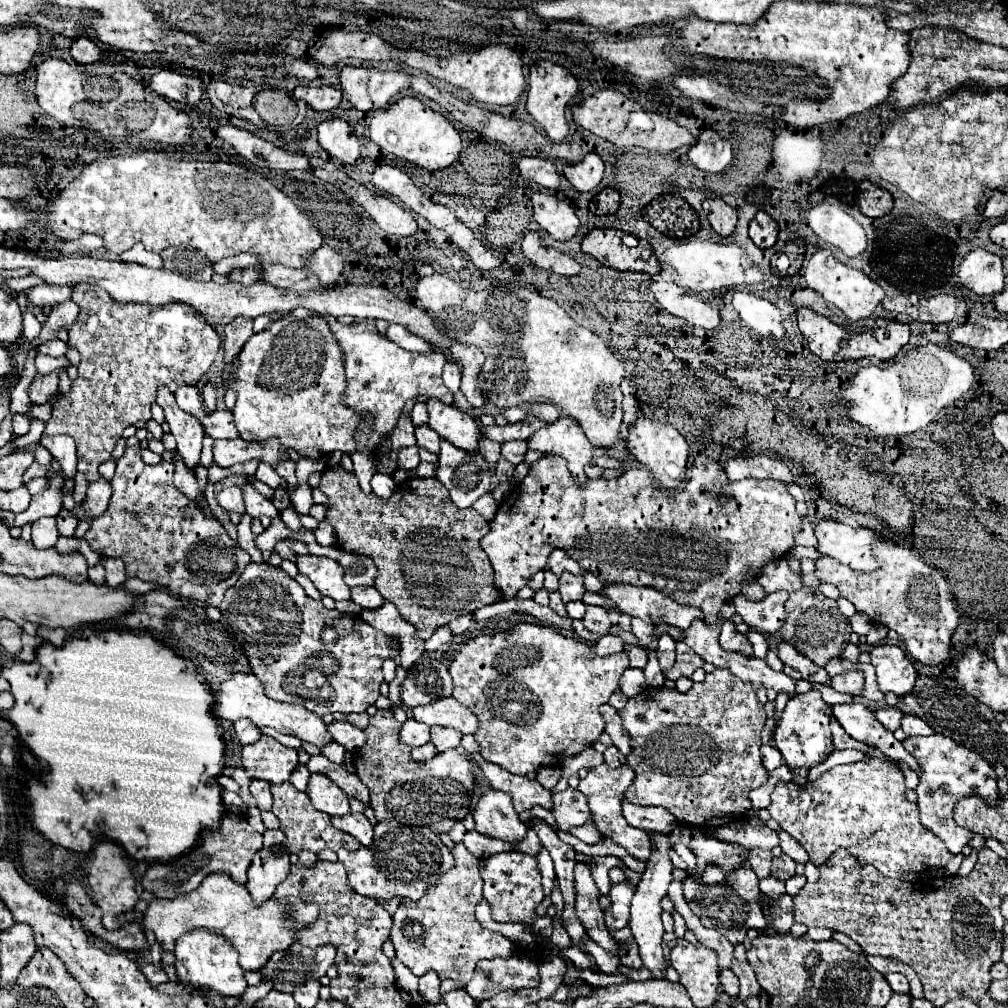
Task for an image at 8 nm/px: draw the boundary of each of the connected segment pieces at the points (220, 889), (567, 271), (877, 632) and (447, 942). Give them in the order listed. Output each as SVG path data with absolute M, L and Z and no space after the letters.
M210 873L198 889L188 895L180 895L178 899L156 899L146 909L140 925L142 929L150 929L156 935L156 943L160 943L162 951L174 951L176 939L180 935L192 933L196 929L208 929L222 935L240 955L240 967L244 971L258 971L264 967L268 957L274 951L284 951L294 943L294 931L284 923L284 903L294 903L294 919L298 925L310 925L316 921L318 909L316 905L300 903L296 899L268 899L268 903L256 907L252 897L244 885L234 883L226 873Z
M529 232L521 242L523 254L540 269L558 273L558 275L578 275L580 263L574 261L570 255L560 253L554 247L542 245L537 232Z
M874 625L874 627L870 629L870 633L866 635L866 643L870 643L870 645L878 645L880 641L886 639L886 633L888 633L888 629L886 629L884 625Z
M462 843L452 849L452 855L454 867L442 875L436 887L428 889L428 895L418 901L402 899L392 917L394 927L390 939L396 949L396 959L400 959L414 975L434 969L442 979L456 979L466 985L480 959L512 955L514 943L502 933L480 927L474 917L474 907L482 899L478 857L474 857Z

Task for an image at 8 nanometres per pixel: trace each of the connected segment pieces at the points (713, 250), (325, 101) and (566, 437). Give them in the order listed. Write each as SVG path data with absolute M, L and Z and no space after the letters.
M692 241L688 245L668 249L666 261L672 265L678 283L690 293L704 293L704 291L714 291L714 289L722 289L722 287L748 285L748 283L758 283L764 279L762 271L758 271L758 267L754 267L754 263L748 259L746 251L736 243L718 245L712 241Z
M298 85L294 89L294 99L306 101L312 109L316 111L330 111L338 107L342 99L342 91L334 87L308 87L308 85Z
M560 417L554 423L538 429L526 443L528 449L564 457L572 475L582 475L584 467L592 465L592 457L606 453L604 449L592 447L586 435L580 431L580 425L568 417Z

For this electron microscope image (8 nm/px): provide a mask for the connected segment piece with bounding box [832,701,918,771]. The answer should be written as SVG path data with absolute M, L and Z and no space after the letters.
M860 701L854 703L842 703L842 705L832 705L832 717L844 727L844 731L854 737L856 741L862 741L870 747L880 749L886 757L894 759L894 761L904 761L908 763L914 771L918 771L916 767L916 759L912 759L912 755L904 749L904 745L892 735L892 731L888 731L886 727L880 727L880 723L876 723L874 713L862 705Z

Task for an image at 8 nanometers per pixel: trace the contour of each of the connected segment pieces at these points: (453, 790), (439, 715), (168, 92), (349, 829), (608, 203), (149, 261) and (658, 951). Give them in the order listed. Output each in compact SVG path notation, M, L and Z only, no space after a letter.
M378 709L378 713L370 717L370 723L374 725L364 729L364 747L354 751L354 767L360 781L370 791L370 807L378 821L410 821L410 825L424 825L434 833L446 833L452 821L460 821L468 815L474 773L466 755L458 753L458 749L448 749L430 761L414 761L410 749L402 747L398 741L402 725L394 719L390 709Z
M454 697L438 699L436 703L430 703L426 707L414 707L412 715L416 721L422 721L426 725L452 727L462 733L474 733L478 729L476 715L460 705Z
M160 69L156 75L150 79L150 87L162 95L168 97L170 101L182 103L182 105L192 105L200 99L200 85L202 81L190 75L180 75L174 69Z
M350 813L344 817L332 817L332 825L340 831L354 835L362 845L372 845L372 823L366 819L364 813Z
M602 189L594 201L590 203L590 211L594 215L612 215L620 207L620 193L616 189Z
M136 243L136 245L130 247L128 251L124 251L124 253L120 255L120 259L122 259L122 261L128 261L128 263L138 263L138 265L144 265L144 267L152 267L152 269L162 267L160 255L146 251L142 243Z
M650 833L652 835L652 853L648 857L646 863L646 871L642 873L642 881L636 885L634 897L632 897L632 911L630 911L630 929L634 933L634 939L638 943L638 951L640 957L644 961L644 967L652 973L652 979L666 979L666 959L664 959L664 951L662 951L662 935L664 935L664 927L662 927L662 907L660 901L668 891L668 885L672 881L672 863L668 857L668 851L672 849L668 833Z

